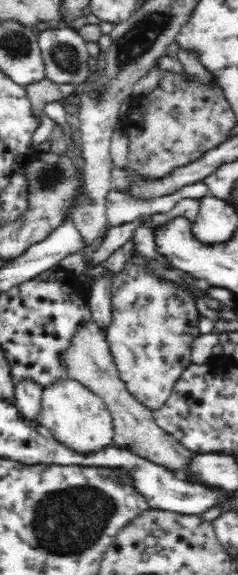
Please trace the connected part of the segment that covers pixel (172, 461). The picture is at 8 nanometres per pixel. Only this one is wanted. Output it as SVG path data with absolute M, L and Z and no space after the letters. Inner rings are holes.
M93 321L82 326L75 335L71 343L71 347L68 347L67 353L65 355L65 362L68 377L74 379L75 381L81 382L87 389L95 392L108 407L110 414L113 418L114 425L114 444L116 447L127 448L127 450L137 454L141 457L147 458L153 463L158 463L159 465L168 467L175 474L181 476L179 471L183 471L183 467L186 467L188 459L191 457L193 452L188 450L185 446L181 445L171 433L163 430L161 426L155 421L154 411L146 404L139 402L135 395L127 389L126 383L120 378L118 367L115 365L113 354L109 347L109 342L105 334L94 324Z

